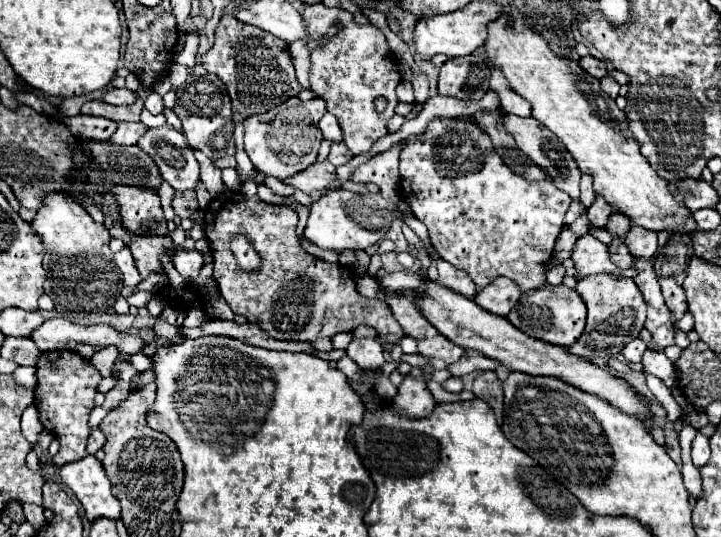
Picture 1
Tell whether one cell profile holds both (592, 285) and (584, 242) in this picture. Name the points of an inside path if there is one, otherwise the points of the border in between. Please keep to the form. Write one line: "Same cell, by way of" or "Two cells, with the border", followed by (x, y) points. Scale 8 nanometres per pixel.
Two cells, with the border (580, 278), (587, 277), (588, 275), (607, 273), (616, 274), (617, 276), (627, 277), (628, 279), (634, 280)

